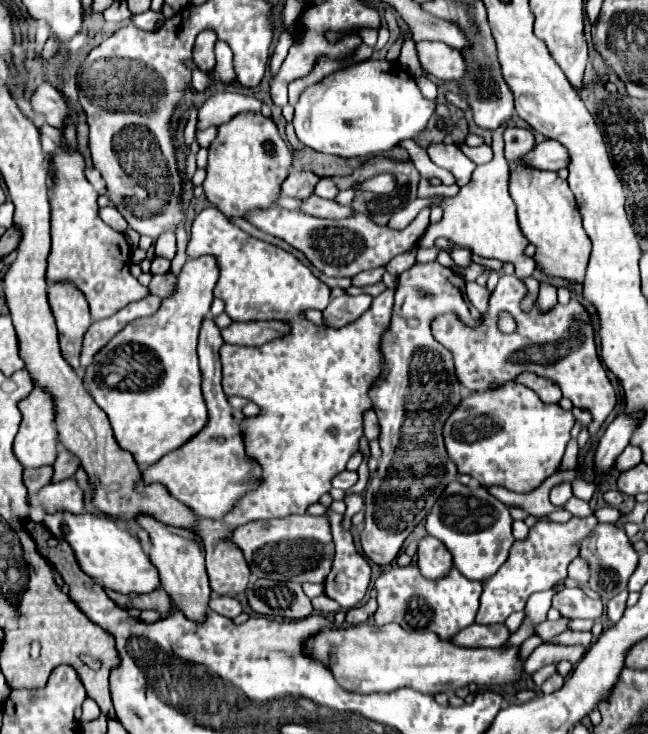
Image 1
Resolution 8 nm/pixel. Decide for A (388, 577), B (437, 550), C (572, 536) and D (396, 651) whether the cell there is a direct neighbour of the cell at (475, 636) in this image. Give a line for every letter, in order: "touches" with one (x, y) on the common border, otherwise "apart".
A: touches (461, 629)
B: apart
C: touches (488, 624)
D: touches (473, 647)

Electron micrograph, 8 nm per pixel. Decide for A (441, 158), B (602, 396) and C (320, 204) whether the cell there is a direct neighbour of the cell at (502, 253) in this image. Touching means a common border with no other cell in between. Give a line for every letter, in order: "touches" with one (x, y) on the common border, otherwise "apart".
A: touches (470, 177)
B: touches (519, 279)
C: apart

